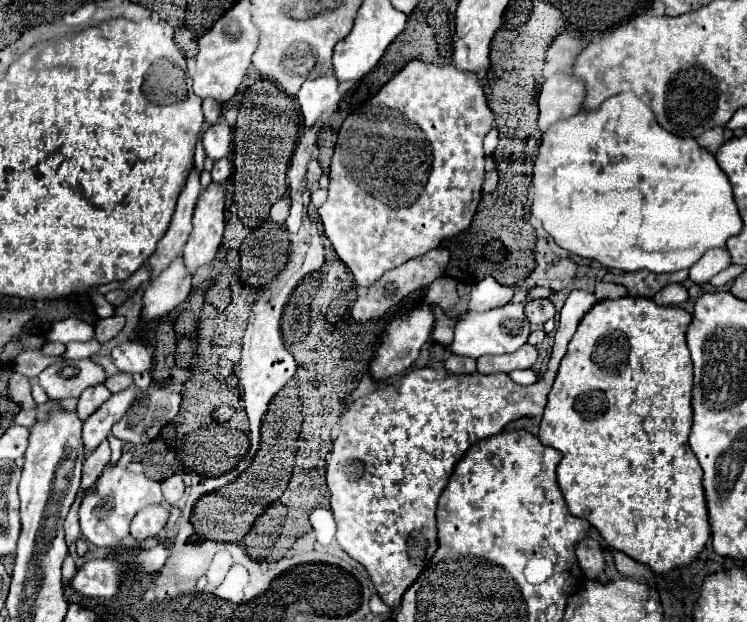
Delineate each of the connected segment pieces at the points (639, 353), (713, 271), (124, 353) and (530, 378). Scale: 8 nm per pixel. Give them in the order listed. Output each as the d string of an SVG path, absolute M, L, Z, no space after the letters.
M624 296L618 300L596 302L594 308L580 320L578 330L568 344L568 350L558 368L556 382L548 396L548 404L542 414L540 432L538 432L538 438L542 440L542 444L552 446L564 454L564 458L556 468L556 476L558 476L558 488L566 500L570 514L588 520L602 534L606 544L610 544L616 550L622 550L624 554L628 554L638 562L648 564L658 574L676 566L690 564L710 538L710 518L708 518L706 496L702 488L702 468L694 452L690 452L690 446L686 444L692 428L692 388L694 388L692 360L690 360L690 350L686 346L686 330L690 322L692 322L692 314L686 312L684 308L658 306L652 298Z
M726 250L706 252L706 256L702 256L702 260L698 260L698 264L694 264L694 268L690 268L690 280L696 284L710 282L712 276L716 276L720 270L724 270L728 266L730 266L730 254Z
M122 342L112 350L112 362L120 372L150 372L152 352L142 342Z
M514 370L514 372L510 372L510 378L516 384L522 384L522 386L530 386L530 384L534 384L538 380L534 370Z

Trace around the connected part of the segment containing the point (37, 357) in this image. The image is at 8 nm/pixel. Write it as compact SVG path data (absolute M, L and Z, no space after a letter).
M28 350L17 356L13 369L32 378L38 376L45 368L56 362L64 362L63 357L44 357L39 350Z

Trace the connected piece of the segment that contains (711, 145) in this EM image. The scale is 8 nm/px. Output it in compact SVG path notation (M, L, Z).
M714 127L701 134L696 140L703 148L706 148L712 154L723 144L723 133L725 128Z

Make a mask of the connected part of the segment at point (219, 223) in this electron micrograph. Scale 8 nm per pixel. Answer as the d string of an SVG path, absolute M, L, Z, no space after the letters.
M212 182L200 194L196 210L194 210L194 230L190 234L190 240L186 242L186 248L184 248L184 264L186 264L188 272L194 274L200 266L214 260L218 246L222 242L222 234L224 234L224 184Z

